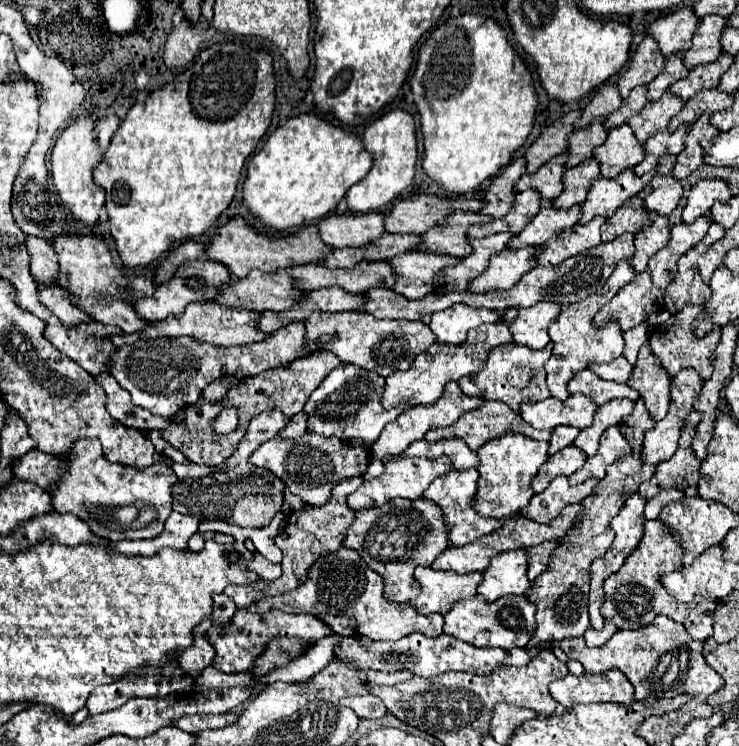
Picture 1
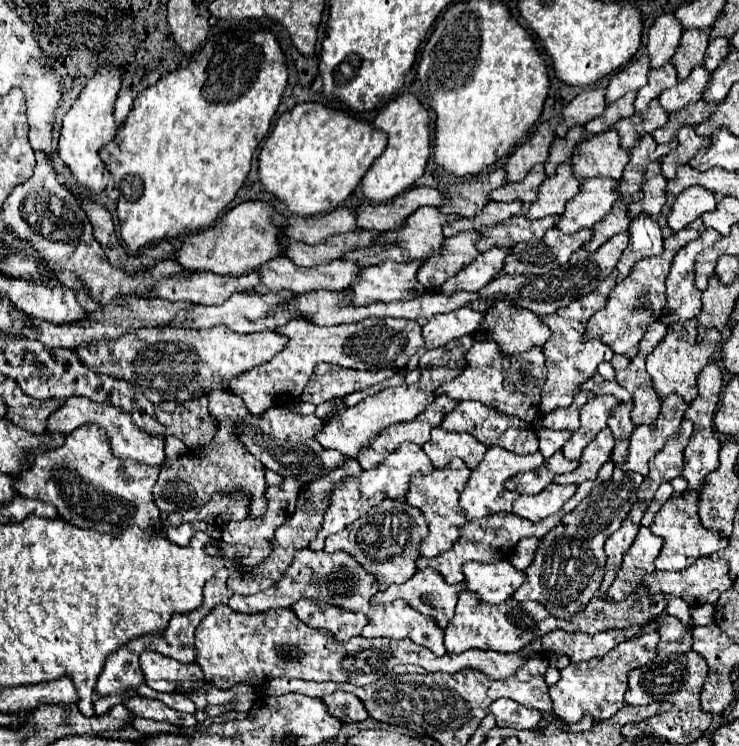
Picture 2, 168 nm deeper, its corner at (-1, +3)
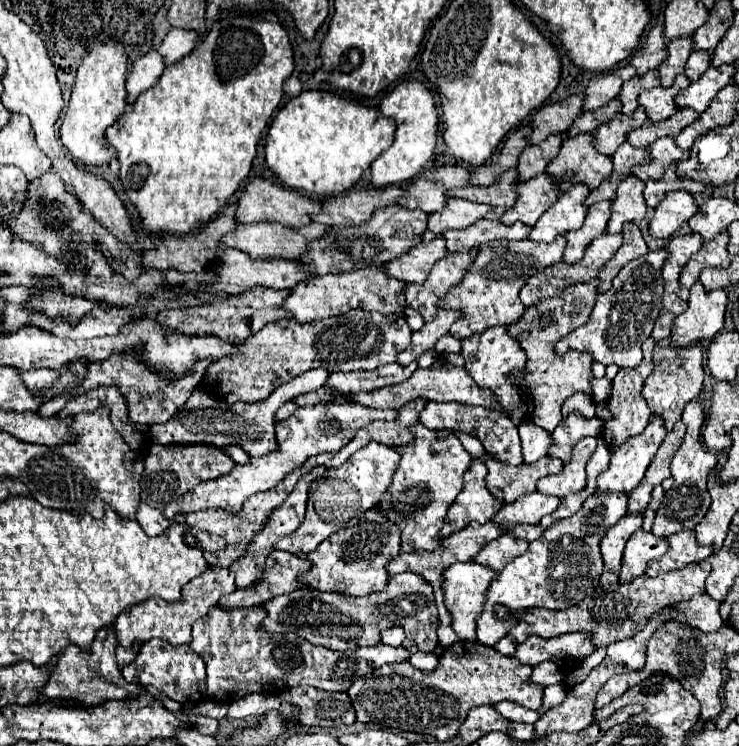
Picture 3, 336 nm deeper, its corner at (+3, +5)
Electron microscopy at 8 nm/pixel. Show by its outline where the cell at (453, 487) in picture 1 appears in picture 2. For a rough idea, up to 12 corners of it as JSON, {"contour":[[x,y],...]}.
{"contour":[[460,459],[412,477],[406,501],[428,517],[424,557],[452,549],[472,471]]}

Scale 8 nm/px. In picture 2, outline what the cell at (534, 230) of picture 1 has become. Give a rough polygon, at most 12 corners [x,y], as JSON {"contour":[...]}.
{"contour":[[518,215],[508,223],[480,229],[484,247],[514,247],[540,239],[560,215],[538,221]]}

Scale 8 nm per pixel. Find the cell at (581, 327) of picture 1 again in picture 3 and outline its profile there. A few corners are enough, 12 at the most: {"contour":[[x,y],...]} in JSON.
{"contour":[[596,281],[568,285],[506,325],[528,357],[518,375],[530,419],[560,423],[590,385],[592,357],[554,345],[588,321]]}

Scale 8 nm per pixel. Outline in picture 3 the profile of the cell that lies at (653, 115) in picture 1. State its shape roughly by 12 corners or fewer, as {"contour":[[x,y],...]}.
{"contour":[[640,107],[630,117],[616,113],[592,133],[594,147],[612,155],[626,133],[648,121]]}

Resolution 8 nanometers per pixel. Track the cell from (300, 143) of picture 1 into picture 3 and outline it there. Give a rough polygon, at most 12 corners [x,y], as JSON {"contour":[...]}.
{"contour":[[330,91],[272,119],[266,163],[290,189],[354,187],[396,123]]}

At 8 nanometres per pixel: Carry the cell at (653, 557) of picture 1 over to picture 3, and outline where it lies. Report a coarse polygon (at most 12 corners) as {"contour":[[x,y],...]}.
{"contour":[[636,531],[624,549],[620,581],[646,571],[668,541]]}

